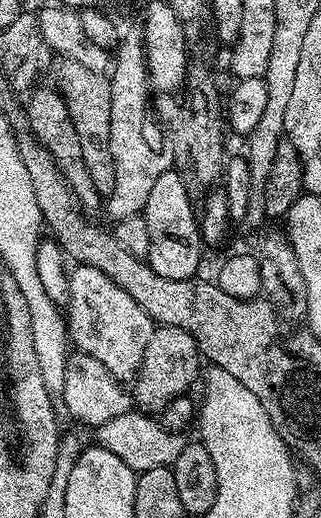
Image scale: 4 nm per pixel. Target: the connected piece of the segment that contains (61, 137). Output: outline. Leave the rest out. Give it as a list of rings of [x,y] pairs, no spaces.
[[[51,85],[48,87],[36,86],[26,96],[25,110],[35,139],[53,157],[57,169],[74,191],[78,206],[87,213],[92,213],[91,211],[97,210],[98,207],[100,210],[101,195],[96,191],[95,183],[91,180],[89,165],[85,165],[83,146],[77,137],[77,129],[73,129],[73,121],[69,117],[69,109],[65,105],[63,94]]]

